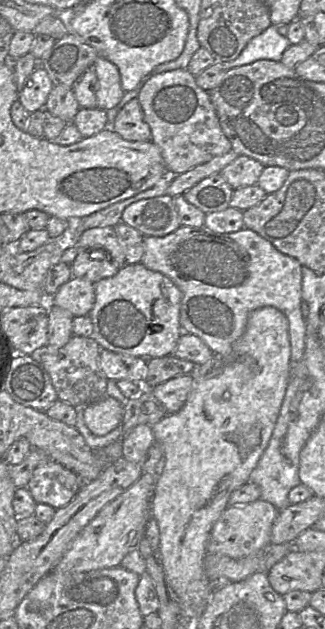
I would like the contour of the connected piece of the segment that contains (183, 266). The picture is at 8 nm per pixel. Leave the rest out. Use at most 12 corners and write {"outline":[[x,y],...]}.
{"outline":[[247,228],[144,236],[182,292],[182,333],[228,356],[250,313],[305,352],[302,265]]}

